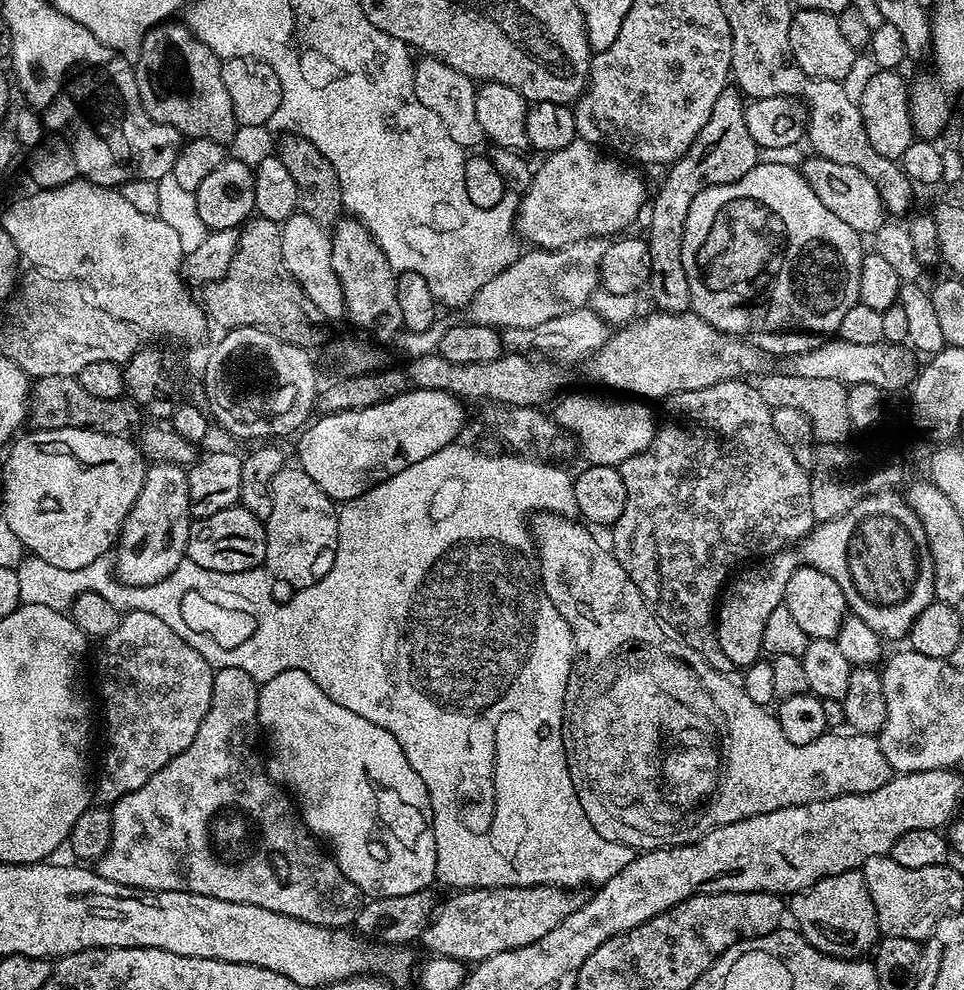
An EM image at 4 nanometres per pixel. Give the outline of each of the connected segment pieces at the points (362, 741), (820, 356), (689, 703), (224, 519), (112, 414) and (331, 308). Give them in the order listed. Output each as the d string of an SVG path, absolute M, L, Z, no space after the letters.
M282 670L282 674L263 681L259 689L258 724L272 747L272 761L269 759L266 764L268 776L294 797L309 832L325 845L333 844L330 855L342 874L368 898L431 889L436 880L436 847L430 794L426 782L406 762L398 738L390 730L382 730L382 726L374 726L374 722L354 714L354 710L338 706L302 670Z
M839 338L825 339L816 348L802 354L783 357L779 361L779 371L794 378L830 378L845 386L854 384L873 384L885 393L891 394L895 388L907 389L915 381L918 371L917 353L903 344L875 344L861 346Z
M538 512L531 517L530 527L532 539L536 541L538 557L538 575L544 593L554 602L558 614L566 618L566 626L570 626L572 637L576 643L574 667L564 699L564 749L566 762L570 770L570 778L574 782L574 790L578 794L578 802L582 802L582 810L586 810L586 818L610 842L625 844L633 850L651 850L654 848L674 848L678 844L695 844L707 832L726 826L730 822L738 822L742 818L750 818L758 814L766 814L783 808L793 808L799 804L809 804L819 800L829 800L835 796L861 796L867 792L878 790L891 780L894 773L886 762L886 754L882 754L882 746L876 736L847 734L826 734L806 746L794 746L794 742L782 734L782 726L778 726L775 715L765 705L748 698L743 687L731 679L731 675L714 670L686 642L673 634L652 611L644 595L634 586L630 574L622 570L611 547L599 544L583 523L575 524L575 519L558 516L555 512Z
M243 506L218 510L218 514L193 519L186 556L198 566L215 572L245 572L261 567L266 558L265 521L250 514L250 510Z
M41 376L31 385L28 397L27 419L33 429L62 430L63 428L89 428L111 436L127 437L141 427L142 409L139 404L127 398L97 398L82 387L74 376Z
M297 210L289 220L280 225L282 234L282 258L286 262L286 270L302 286L306 298L318 306L325 321L345 319L344 295L342 286L338 282L338 274L334 274L332 261L332 237L325 225L314 222L306 213Z

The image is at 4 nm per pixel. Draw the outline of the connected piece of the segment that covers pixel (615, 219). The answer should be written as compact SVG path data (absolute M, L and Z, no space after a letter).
M577 138L570 142L570 146L562 146L562 150L547 153L541 160L544 161L532 173L530 190L519 197L516 214L516 232L521 241L529 240L532 243L529 245L536 248L560 248L579 239L612 238L627 233L631 229L628 227L639 218L640 211L643 208L645 211L650 192L644 189L643 178L634 169L627 168L632 166L597 145Z

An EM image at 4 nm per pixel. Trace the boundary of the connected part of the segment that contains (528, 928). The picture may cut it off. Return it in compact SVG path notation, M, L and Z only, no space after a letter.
M552 884L530 886L529 888L466 888L457 891L448 901L441 903L432 913L419 943L429 948L429 953L461 960L466 966L475 966L480 961L490 958L499 952L514 950L522 946L530 946L530 942L538 942L554 926L558 926L570 914L577 912L583 906L586 896L583 891L556 888Z

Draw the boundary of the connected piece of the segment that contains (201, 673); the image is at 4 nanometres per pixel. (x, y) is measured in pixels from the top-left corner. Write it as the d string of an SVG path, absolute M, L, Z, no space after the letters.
M126 612L121 615L120 624L114 631L99 641L100 657L96 660L96 676L100 679L100 696L104 699L104 728L108 731L108 745L104 748L104 761L100 764L100 777L94 780L94 796L101 805L111 806L126 794L146 786L162 766L175 756L182 754L202 718L212 705L213 665L208 663L190 642L178 638L162 618L145 612Z

